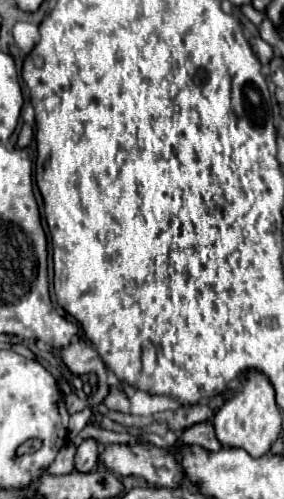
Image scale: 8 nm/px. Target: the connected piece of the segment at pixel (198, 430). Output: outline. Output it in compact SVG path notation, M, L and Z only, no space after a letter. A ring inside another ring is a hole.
M210 423L192 425L190 429L184 431L184 435L180 439L186 445L202 445L204 449L210 449L210 451L220 451L222 449L222 443L214 435L214 427Z

